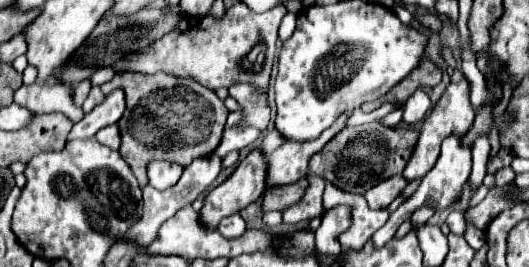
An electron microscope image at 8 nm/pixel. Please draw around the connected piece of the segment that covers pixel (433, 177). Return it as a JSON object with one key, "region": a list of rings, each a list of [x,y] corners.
{"region":[[[450,134],[450,136],[442,142],[442,152],[440,152],[438,162],[436,162],[434,168],[422,178],[422,184],[418,186],[418,190],[416,190],[396,212],[392,212],[390,218],[388,218],[388,222],[386,222],[380,230],[376,230],[374,236],[370,238],[370,242],[372,242],[376,248],[378,248],[378,246],[384,246],[384,244],[394,236],[394,232],[398,230],[398,226],[402,224],[402,218],[410,218],[410,214],[412,214],[418,206],[428,204],[428,206],[432,206],[432,208],[436,208],[436,210],[444,210],[444,208],[448,208],[452,202],[458,200],[460,190],[462,190],[462,186],[466,184],[466,180],[468,180],[468,176],[470,176],[470,168],[472,168],[470,146],[460,144],[460,138],[462,138],[462,136],[458,136],[458,134]]]}

